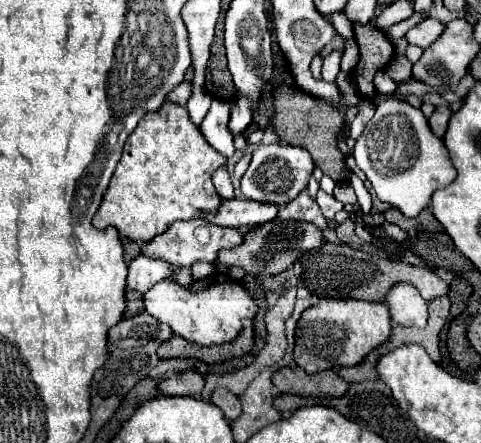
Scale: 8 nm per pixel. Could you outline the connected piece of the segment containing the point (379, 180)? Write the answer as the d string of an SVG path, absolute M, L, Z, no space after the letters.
M396 97L382 99L376 105L376 115L356 139L352 155L360 171L372 183L376 197L402 211L406 217L416 217L430 203L432 193L446 187L456 177L444 143L432 135L422 111Z

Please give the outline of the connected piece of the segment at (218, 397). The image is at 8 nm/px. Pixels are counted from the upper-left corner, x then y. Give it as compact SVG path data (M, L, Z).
M214 391L214 393L212 393L212 403L222 409L224 417L226 417L228 421L234 421L234 419L240 415L240 411L242 411L238 397L232 395L230 391L226 391L226 397L224 397L220 391Z

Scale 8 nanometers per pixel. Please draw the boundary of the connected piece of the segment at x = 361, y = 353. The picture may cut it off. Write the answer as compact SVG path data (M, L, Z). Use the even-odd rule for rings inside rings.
M318 299L318 303L308 307L298 321L294 361L306 373L352 367L360 363L368 351L388 341L390 329L390 313L384 303L364 299Z

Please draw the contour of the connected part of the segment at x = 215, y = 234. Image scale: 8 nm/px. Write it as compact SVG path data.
M204 219L176 221L164 235L156 235L156 239L142 245L142 255L152 255L152 259L164 259L172 263L172 267L192 267L198 261L214 261L220 249L232 249L242 243L242 231L234 227L218 227Z

